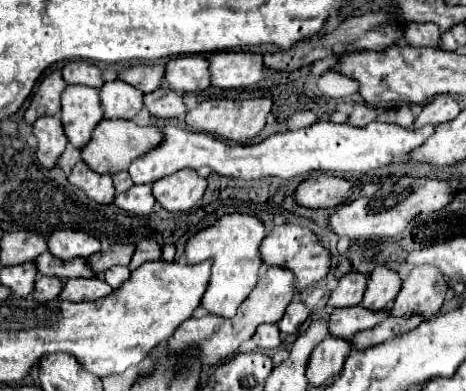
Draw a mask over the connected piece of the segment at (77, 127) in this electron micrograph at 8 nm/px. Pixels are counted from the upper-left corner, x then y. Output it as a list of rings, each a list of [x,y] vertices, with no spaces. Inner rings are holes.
[[[68,86],[62,94],[62,124],[70,144],[82,150],[90,138],[96,124],[104,120],[104,110],[100,94],[96,88]]]

